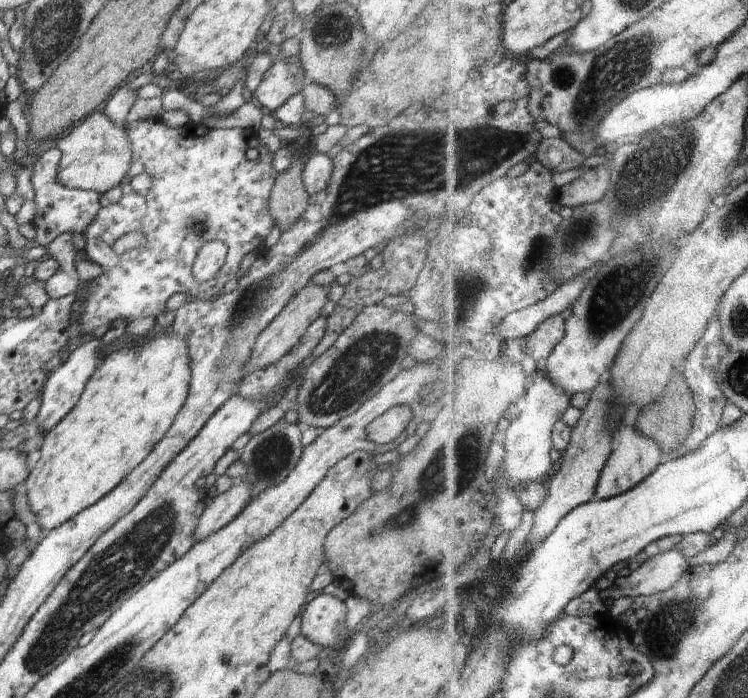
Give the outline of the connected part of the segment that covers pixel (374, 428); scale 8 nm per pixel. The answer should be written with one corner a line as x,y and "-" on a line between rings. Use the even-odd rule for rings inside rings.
407,405
396,406
367,427
368,441
380,446
390,443
406,431
412,419
412,412

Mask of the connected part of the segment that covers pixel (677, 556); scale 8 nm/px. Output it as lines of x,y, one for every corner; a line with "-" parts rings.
678,548
650,557
640,570
628,578
617,581
624,597
638,597
640,594
654,594
672,589
690,568
687,557

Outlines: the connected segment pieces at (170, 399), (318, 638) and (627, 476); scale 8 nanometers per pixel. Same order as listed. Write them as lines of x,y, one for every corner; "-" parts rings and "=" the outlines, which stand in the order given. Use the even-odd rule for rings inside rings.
164,331
146,336
144,346
136,344
134,348
116,350
100,362
85,385
76,407
45,434
40,448
42,457
24,482
30,511
43,533
63,526
76,514
97,504
148,457
154,446
167,434
189,398
189,362
187,344
183,338
=
318,594
301,612
301,636
322,647
344,647
352,636
345,628
345,602
328,594
=
622,424
618,429
620,444
618,449
613,452
611,460
603,471
599,489
597,490
598,499
608,499
628,493
637,485
645,482
667,459
664,449
656,440
643,434
635,426

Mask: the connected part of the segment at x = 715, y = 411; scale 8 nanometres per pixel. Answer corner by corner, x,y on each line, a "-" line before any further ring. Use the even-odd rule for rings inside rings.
720,312
711,319
712,326
708,326
708,334
704,336
704,342
700,342
700,346
696,346
696,350
692,352
692,358
688,358
686,364
686,376
688,383
695,392
695,402
697,403
697,414
695,417
694,429
691,431
691,436
674,450
669,450
671,459
684,457
689,453
698,451
716,432
719,432
723,427
723,419
725,411
730,404
727,395
718,388
718,372
721,370
722,356
730,350
726,346
726,342
722,340
722,322
720,322

